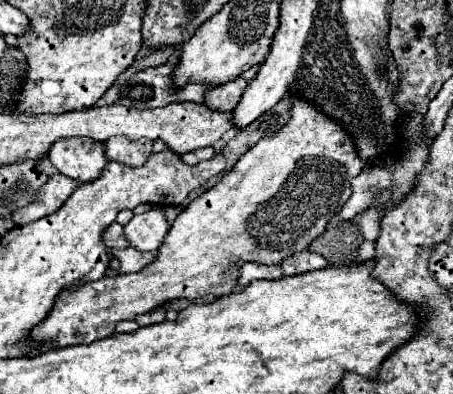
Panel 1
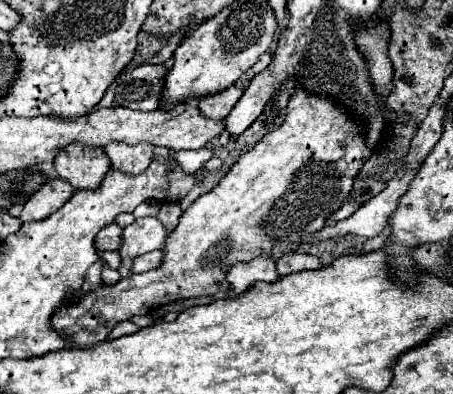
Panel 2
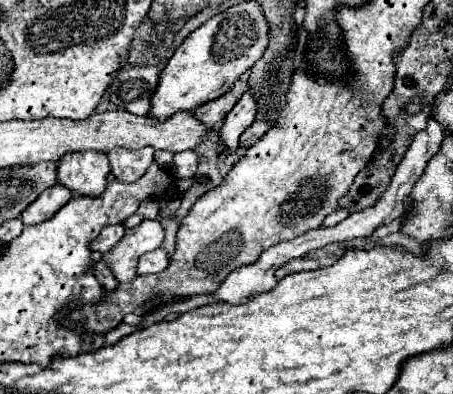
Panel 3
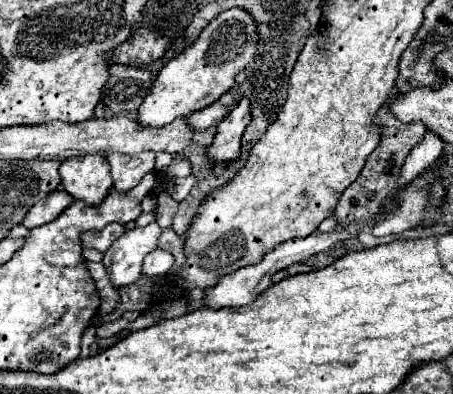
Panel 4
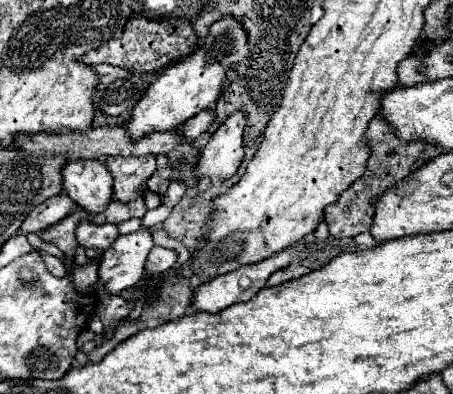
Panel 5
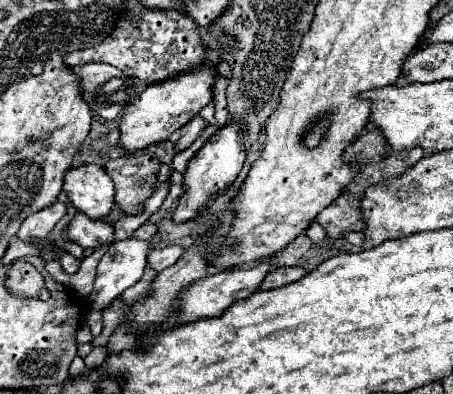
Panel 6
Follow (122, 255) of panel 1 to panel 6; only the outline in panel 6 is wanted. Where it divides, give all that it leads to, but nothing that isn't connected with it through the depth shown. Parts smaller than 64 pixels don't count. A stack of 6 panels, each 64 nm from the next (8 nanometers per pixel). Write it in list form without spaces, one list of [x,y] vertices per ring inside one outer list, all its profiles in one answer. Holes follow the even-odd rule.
[[[168,246],[168,248],[162,248],[162,250],[152,250],[148,254],[148,266],[154,268],[156,272],[176,264],[176,260],[184,254],[184,248],[182,246]]]

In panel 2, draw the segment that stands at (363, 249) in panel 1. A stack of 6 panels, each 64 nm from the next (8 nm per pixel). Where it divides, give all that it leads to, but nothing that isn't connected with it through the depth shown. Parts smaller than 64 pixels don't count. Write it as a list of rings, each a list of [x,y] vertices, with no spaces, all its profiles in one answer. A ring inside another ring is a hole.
[[[384,228],[378,236],[374,236],[374,238],[370,238],[366,244],[364,244],[364,252],[372,252],[372,250],[380,250],[382,248],[382,244],[386,242],[386,238],[388,238],[388,234],[392,232],[392,228]]]

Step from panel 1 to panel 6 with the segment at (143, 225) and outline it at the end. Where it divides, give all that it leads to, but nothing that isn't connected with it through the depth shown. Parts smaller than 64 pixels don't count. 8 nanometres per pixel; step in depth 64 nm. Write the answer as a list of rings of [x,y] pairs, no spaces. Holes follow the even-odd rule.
[[[128,238],[108,248],[96,268],[94,280],[94,310],[106,310],[120,294],[134,286],[146,268],[146,254],[150,244]]]

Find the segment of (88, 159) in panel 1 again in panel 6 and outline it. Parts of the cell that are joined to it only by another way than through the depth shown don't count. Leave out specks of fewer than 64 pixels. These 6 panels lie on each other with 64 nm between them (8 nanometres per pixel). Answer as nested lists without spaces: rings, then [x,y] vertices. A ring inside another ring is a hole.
[[[100,166],[70,168],[66,172],[64,190],[74,208],[92,220],[108,216],[114,208],[114,184]]]

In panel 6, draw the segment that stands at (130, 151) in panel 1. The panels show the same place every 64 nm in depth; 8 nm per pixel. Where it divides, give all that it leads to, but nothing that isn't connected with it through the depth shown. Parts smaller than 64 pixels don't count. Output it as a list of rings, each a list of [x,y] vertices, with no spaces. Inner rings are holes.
[[[152,154],[122,156],[108,160],[106,174],[116,186],[116,204],[126,216],[138,214],[144,202],[156,192],[156,176],[160,162]]]

